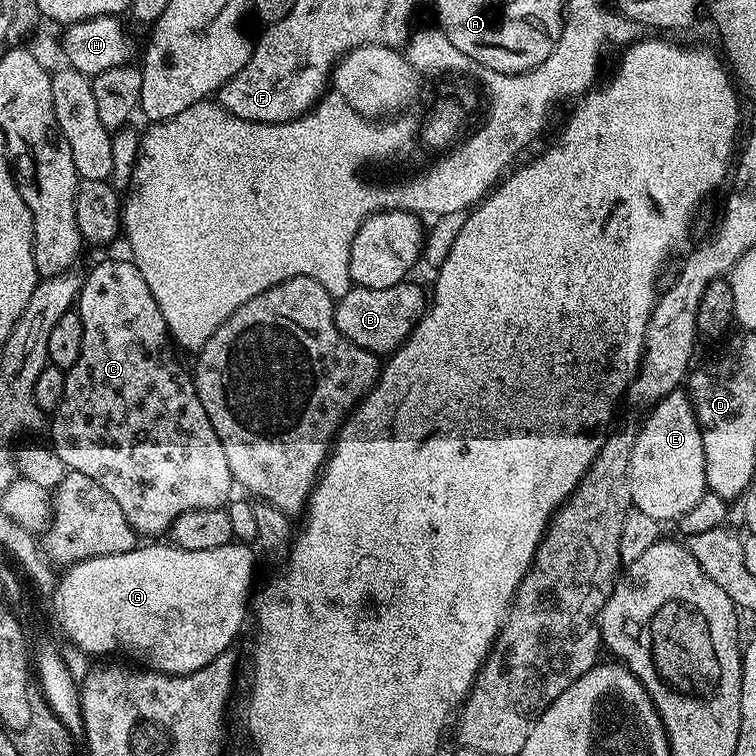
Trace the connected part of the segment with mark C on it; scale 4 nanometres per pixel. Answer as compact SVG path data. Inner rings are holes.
M131 259L104 260L88 277L84 276L78 297L82 318L82 354L66 372L62 402L50 420L50 447L62 458L69 472L94 478L126 514L126 522L137 537L160 538L172 523L190 510L224 508L233 499L234 481L222 442L210 426L206 406L198 398L193 373L176 361L168 327L146 286L146 278Z

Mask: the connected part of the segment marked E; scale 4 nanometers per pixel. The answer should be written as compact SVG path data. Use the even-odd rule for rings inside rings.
M677 390L666 394L657 404L651 405L644 425L639 425L636 441L630 450L630 494L632 506L642 510L645 514L659 522L679 521L696 503L704 497L708 483L706 482L706 468L702 454L702 434L696 421L696 412L692 409L692 402L687 391Z

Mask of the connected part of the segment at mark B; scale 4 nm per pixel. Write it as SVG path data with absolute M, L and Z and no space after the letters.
M405 282L386 286L386 290L370 290L355 286L335 301L336 325L350 342L368 352L391 354L403 346L412 328L426 311L426 292L416 284Z

